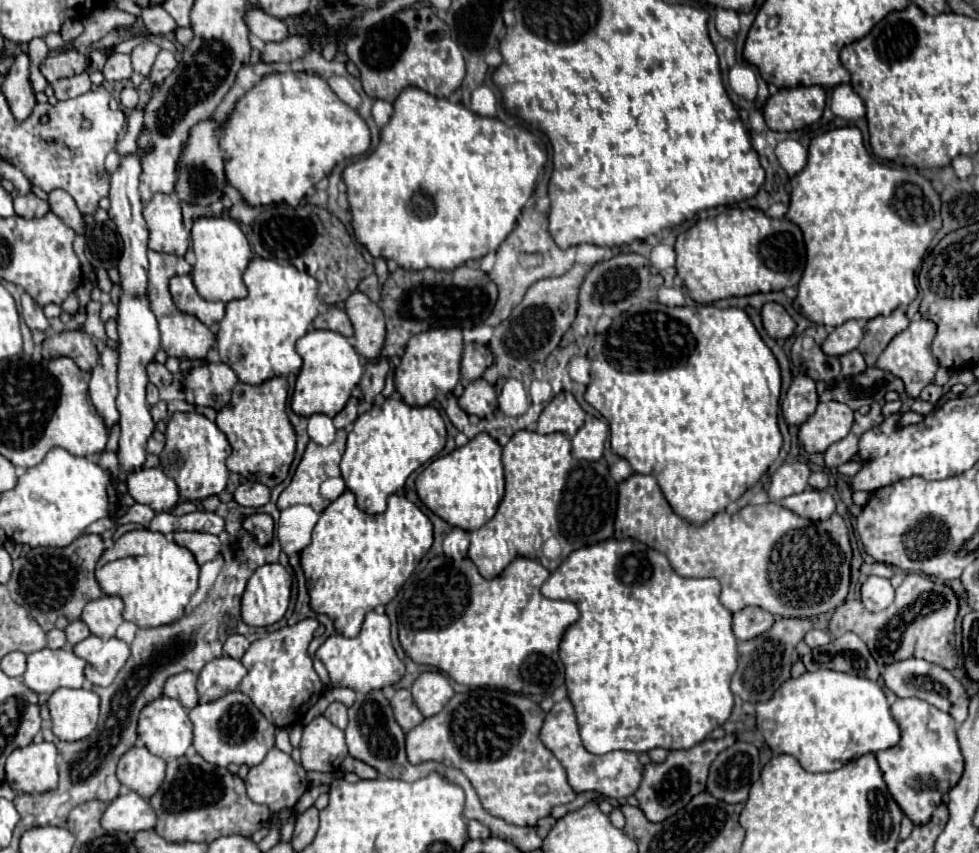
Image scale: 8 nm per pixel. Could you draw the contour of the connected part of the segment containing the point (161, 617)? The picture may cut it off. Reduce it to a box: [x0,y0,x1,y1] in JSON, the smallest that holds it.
[96,529,200,627]

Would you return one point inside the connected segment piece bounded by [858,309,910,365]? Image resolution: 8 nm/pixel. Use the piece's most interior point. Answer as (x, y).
(878, 331)

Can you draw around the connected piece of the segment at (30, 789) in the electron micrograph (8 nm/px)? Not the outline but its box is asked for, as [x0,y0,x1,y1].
[6,741,58,793]

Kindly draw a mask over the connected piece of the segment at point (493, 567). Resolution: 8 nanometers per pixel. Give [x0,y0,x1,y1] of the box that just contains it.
[468,431,618,579]

